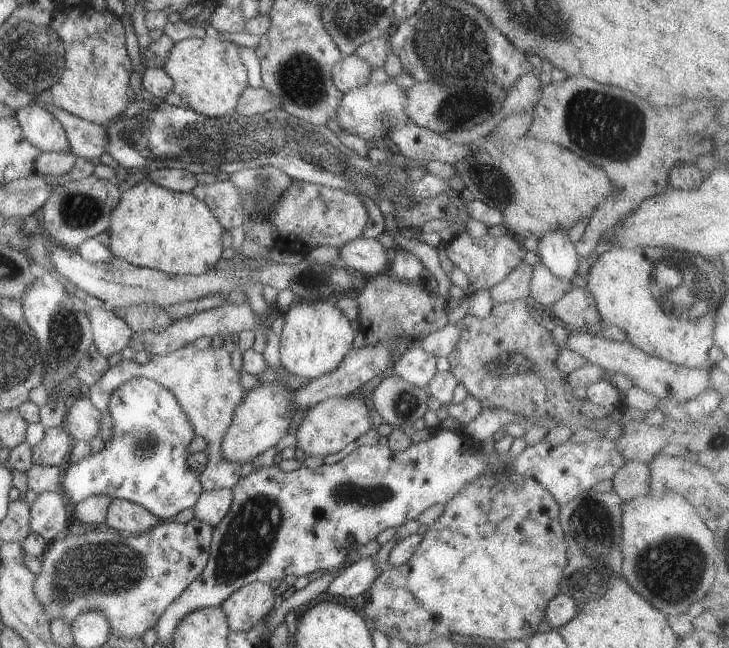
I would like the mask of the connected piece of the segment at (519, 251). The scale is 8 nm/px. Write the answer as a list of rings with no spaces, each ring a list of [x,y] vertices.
[[[462,233],[447,242],[445,254],[454,266],[465,273],[470,284],[469,292],[479,289],[488,291],[495,283],[501,282],[525,258],[525,250],[520,241],[510,233],[499,237],[485,233],[481,238],[471,238],[467,233]]]

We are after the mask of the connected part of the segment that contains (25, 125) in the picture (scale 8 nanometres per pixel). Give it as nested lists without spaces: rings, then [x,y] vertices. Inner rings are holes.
[[[31,101],[20,109],[16,109],[13,116],[17,119],[21,136],[33,147],[37,147],[41,152],[69,151],[68,137],[61,123],[36,101]]]

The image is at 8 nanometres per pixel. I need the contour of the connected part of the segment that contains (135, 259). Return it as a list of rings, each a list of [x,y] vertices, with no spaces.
[[[147,178],[136,182],[120,194],[119,202],[111,209],[107,232],[109,250],[136,267],[160,270],[170,275],[200,275],[211,270],[221,259],[221,238],[225,231],[209,207],[191,193],[176,193],[149,182]]]

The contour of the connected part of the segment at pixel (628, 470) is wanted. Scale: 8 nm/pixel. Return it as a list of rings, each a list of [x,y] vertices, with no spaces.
[[[638,460],[625,461],[613,475],[612,491],[616,492],[624,503],[630,498],[649,493],[649,479],[649,469],[645,463]]]

